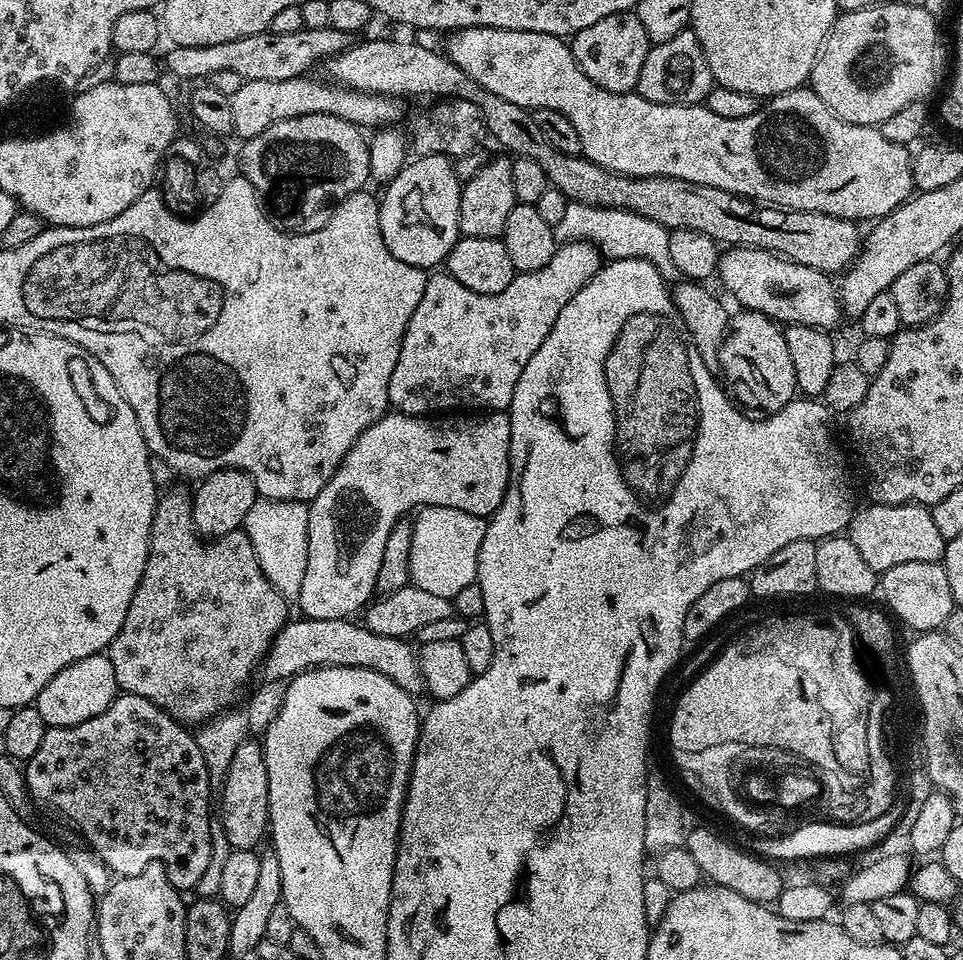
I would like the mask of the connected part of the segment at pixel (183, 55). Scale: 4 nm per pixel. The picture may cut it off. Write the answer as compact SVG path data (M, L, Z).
M303 27L294 34L278 34L271 30L262 34L250 34L250 38L238 38L234 42L222 42L218 46L194 46L193 48L171 49L168 68L184 80L211 78L219 71L234 71L243 81L280 82L309 73L314 64L323 65L325 61L350 47L349 33L342 30L308 29Z

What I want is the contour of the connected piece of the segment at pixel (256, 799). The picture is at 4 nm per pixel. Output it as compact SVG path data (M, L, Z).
M248 738L237 748L229 770L222 777L224 783L224 797L219 797L218 804L224 807L224 825L222 831L228 839L229 849L255 849L256 843L265 838L270 828L268 819L268 791L270 782L266 772L266 758L263 747Z

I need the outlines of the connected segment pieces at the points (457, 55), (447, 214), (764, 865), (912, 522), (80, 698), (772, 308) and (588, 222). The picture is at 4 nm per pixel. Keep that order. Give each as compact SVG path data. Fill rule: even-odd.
M461 28L453 31L449 36L452 37L448 40L446 56L452 60L454 66L458 66L459 70L464 71L466 76L473 79L478 86L490 90L490 94L498 94L498 98L506 98L506 102L514 102L514 106L522 106L529 110L545 108L554 110L558 114L566 114L566 118L570 118L570 122L573 123L574 130L578 130L578 142L582 142L582 155L590 162L611 172L631 177L669 176L675 180L685 180L688 184L714 186L718 190L733 192L735 196L746 196L749 200L770 204L777 208L786 208L794 212L825 212L827 216L841 216L854 222L861 222L860 220L875 222L885 216L890 216L895 208L899 208L905 200L913 195L912 156L909 149L905 145L890 142L890 138L883 136L879 127L871 124L851 124L838 118L828 109L826 102L822 102L822 98L818 98L818 94L813 92L811 87L795 88L782 93L781 96L771 97L772 109L769 110L768 116L764 116L763 111L758 111L750 118L722 118L706 106L698 104L662 106L656 102L646 102L646 98L635 94L602 90L602 86L590 82L590 78L586 78L586 74L582 74L571 47L558 36L527 32L526 30L502 30L501 28Z
M447 156L419 157L405 163L400 171L387 181L388 188L380 200L380 225L382 226L382 238L400 262L406 262L415 268L425 270L435 269L443 265L448 259L450 250L457 240L461 239L460 231L460 189L462 180L456 174L453 161Z
M696 828L687 833L686 847L690 854L694 854L694 862L698 862L701 873L711 883L726 886L734 890L734 894L742 894L742 898L750 898L750 902L765 906L775 905L785 890L786 879L779 872L777 865L771 859L761 858L751 851L743 852L735 848L728 840L715 836L708 828Z
M895 504L867 505L869 508L853 511L852 520L846 529L846 535L850 542L854 542L858 554L862 554L866 566L870 566L877 574L886 572L896 566L902 566L910 562L937 562L943 557L946 541L942 534L938 534L938 526L934 526L934 518L931 511L924 506L897 506Z
M106 654L82 658L54 674L38 694L34 706L49 728L69 728L105 712L118 695L116 674Z
M725 247L720 254L718 280L740 303L741 309L761 312L763 316L784 326L805 324L811 328L832 330L842 320L840 297L833 277L816 268L796 264L776 252L767 252L761 248Z
M570 202L566 206L566 218L562 218L562 222L554 231L557 241L591 242L601 249L616 248L615 259L643 258L652 261L661 274L673 271L669 229L663 228L658 222L637 212L625 212L622 208L599 208L596 204Z

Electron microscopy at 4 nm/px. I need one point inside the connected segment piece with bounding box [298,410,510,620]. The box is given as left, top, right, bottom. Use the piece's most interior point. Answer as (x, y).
(400, 464)

